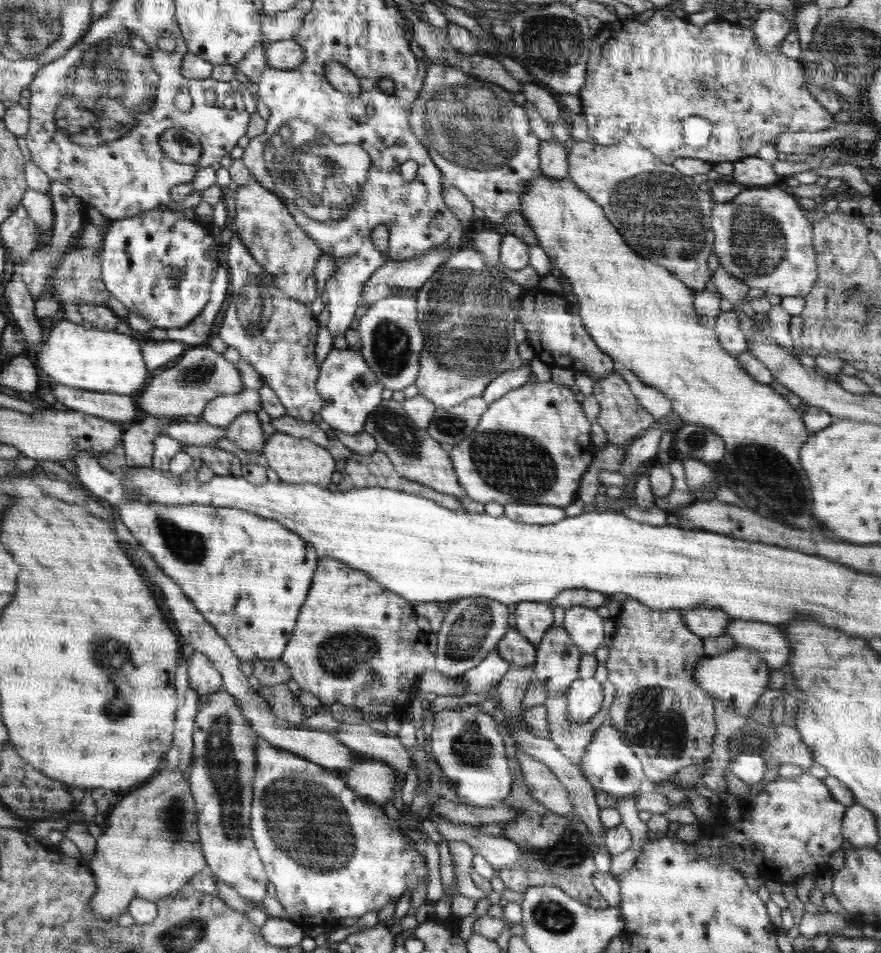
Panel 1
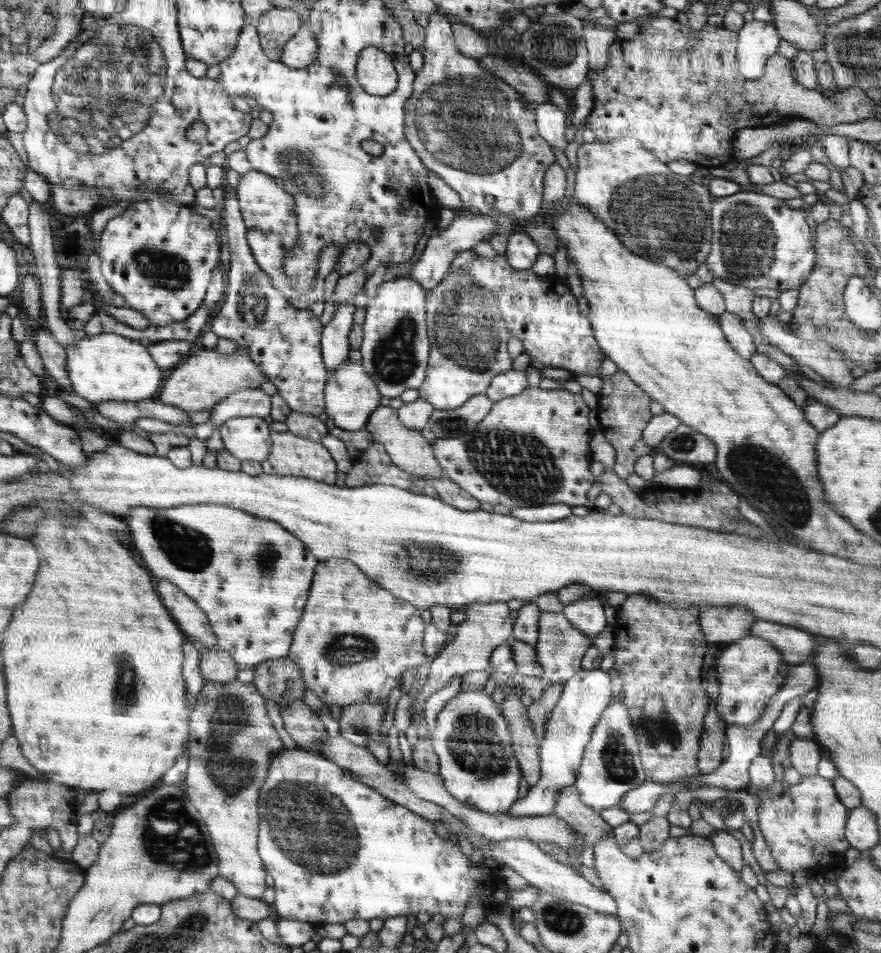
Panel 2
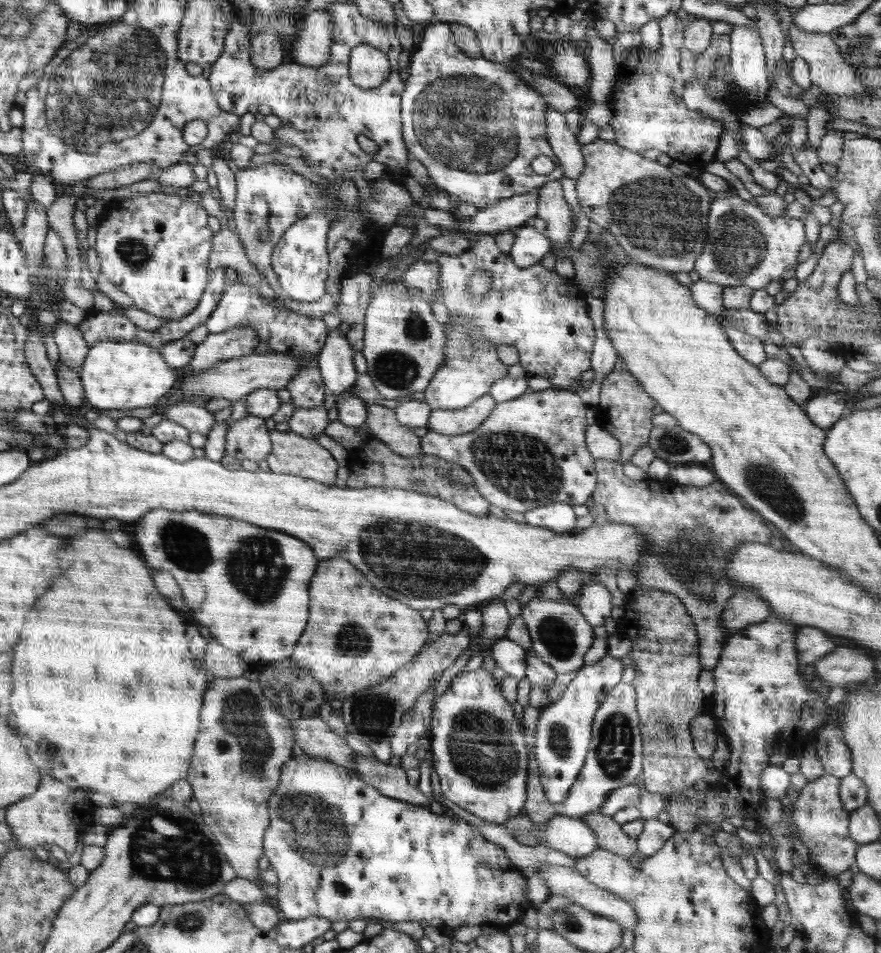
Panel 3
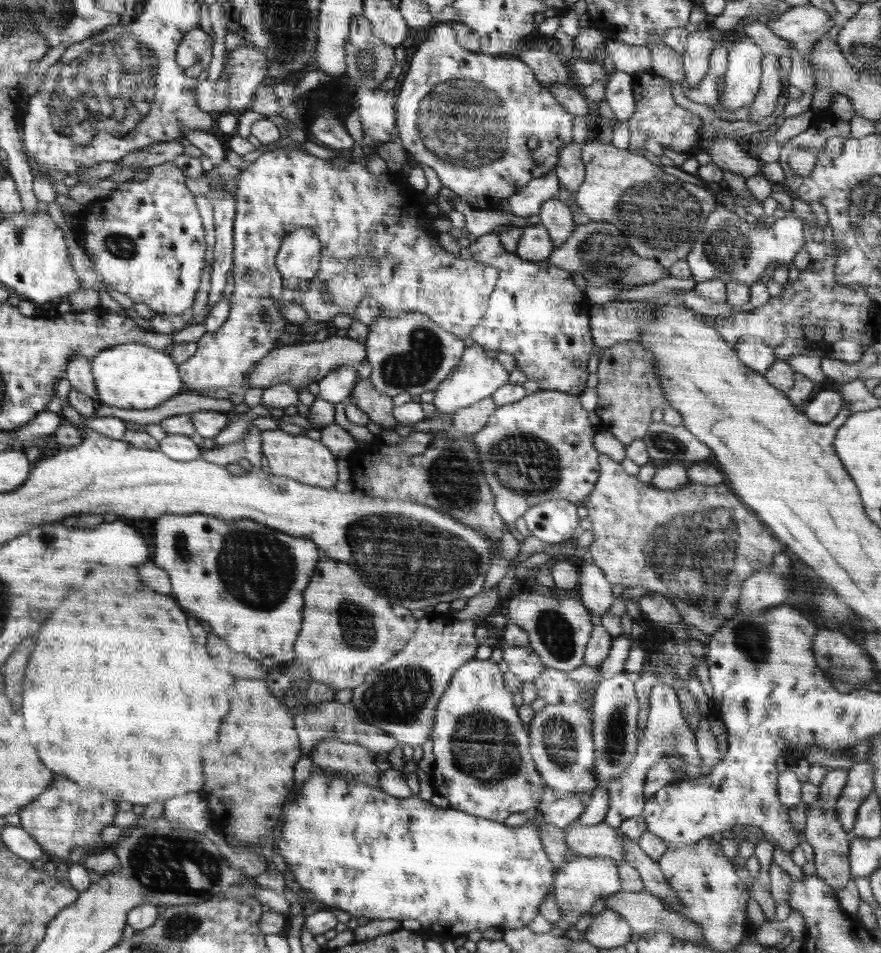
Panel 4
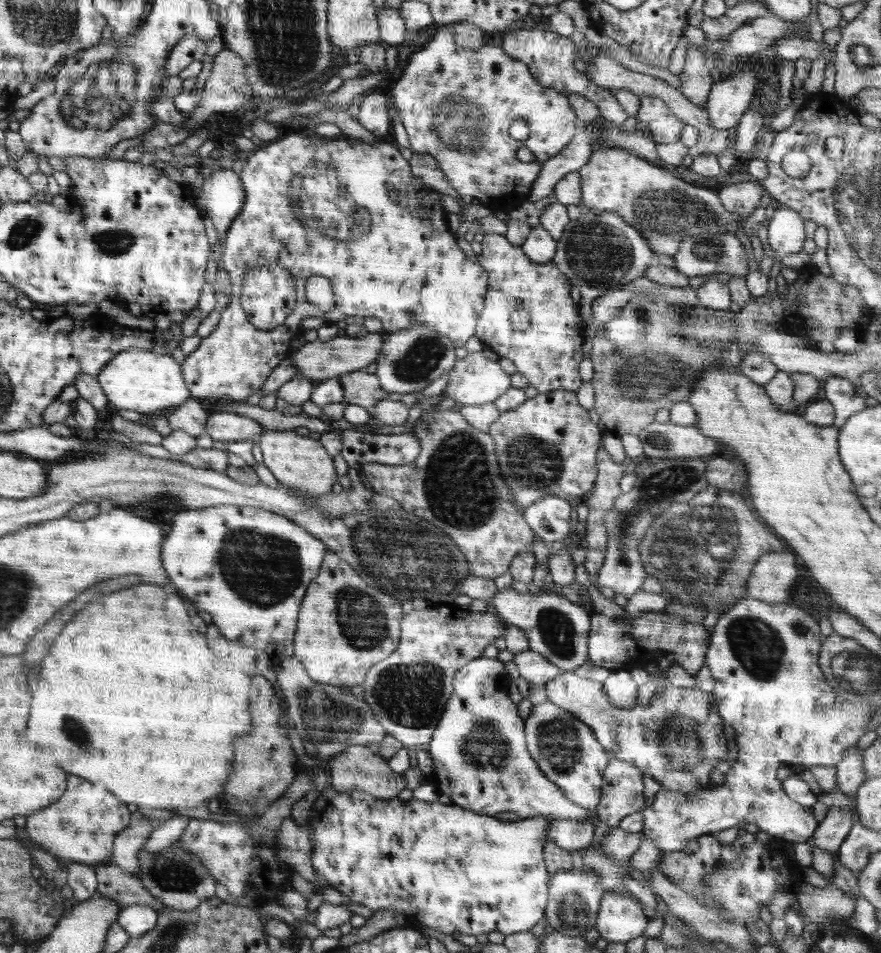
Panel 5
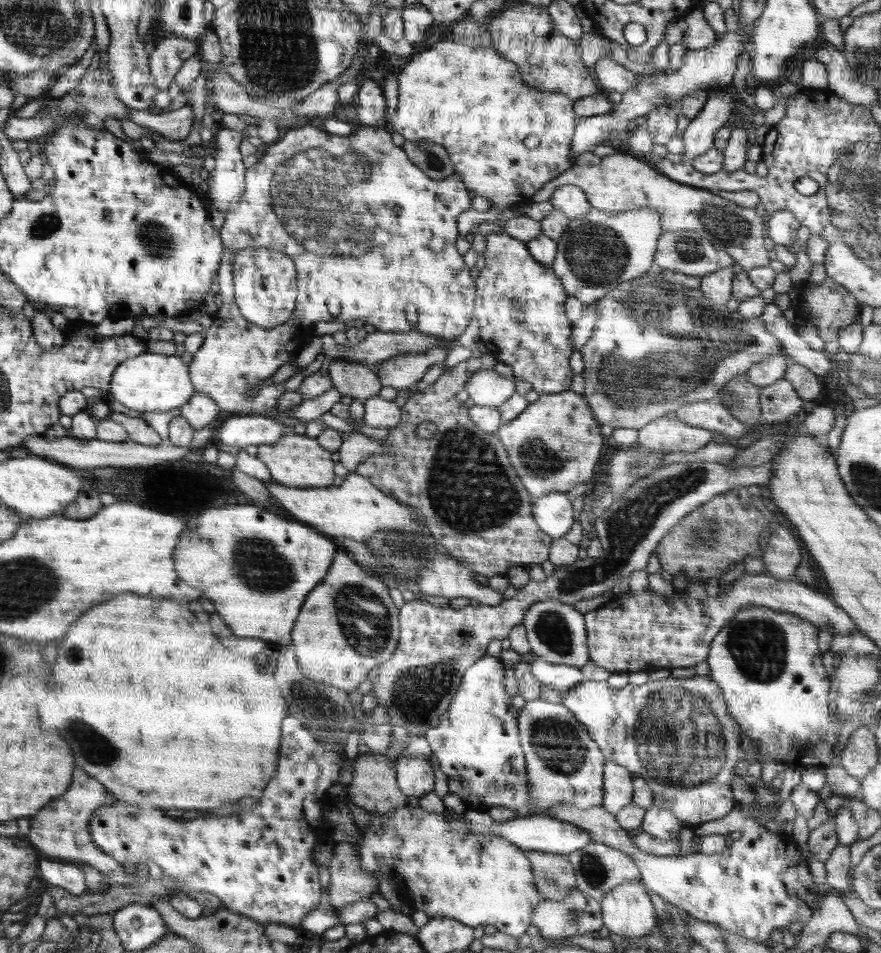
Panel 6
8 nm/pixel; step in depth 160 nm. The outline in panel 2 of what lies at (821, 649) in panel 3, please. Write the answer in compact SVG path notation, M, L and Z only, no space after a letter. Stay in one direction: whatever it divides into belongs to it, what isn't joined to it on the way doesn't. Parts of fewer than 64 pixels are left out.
M758 619L754 621L748 633L761 636L772 643L773 647L781 652L786 664L796 666L804 663L814 650L812 634L784 624Z

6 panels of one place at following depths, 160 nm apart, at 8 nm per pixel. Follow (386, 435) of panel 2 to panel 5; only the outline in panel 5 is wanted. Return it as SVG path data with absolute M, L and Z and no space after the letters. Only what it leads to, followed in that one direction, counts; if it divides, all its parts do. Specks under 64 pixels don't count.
M356 370L337 377L342 385L345 404L358 404L372 416L377 402L388 397L389 392L381 387L379 377L366 370Z

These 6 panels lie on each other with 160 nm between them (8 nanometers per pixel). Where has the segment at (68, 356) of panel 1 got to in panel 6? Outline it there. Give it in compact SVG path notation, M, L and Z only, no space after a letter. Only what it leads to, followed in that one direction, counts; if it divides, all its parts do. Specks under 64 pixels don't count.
M144 352L121 363L113 372L108 388L108 400L118 400L126 408L140 412L172 410L184 406L196 394L192 380L188 378L188 366L177 355L164 356Z

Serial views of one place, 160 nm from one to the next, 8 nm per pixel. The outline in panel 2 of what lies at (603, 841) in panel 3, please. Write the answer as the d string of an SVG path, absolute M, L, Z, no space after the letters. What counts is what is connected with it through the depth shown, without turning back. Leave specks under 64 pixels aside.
M573 784L560 792L560 798L557 800L553 813L584 838L580 862L587 867L594 867L594 843L600 838L614 836L614 828L602 819L598 811L586 806L580 800L579 792Z

